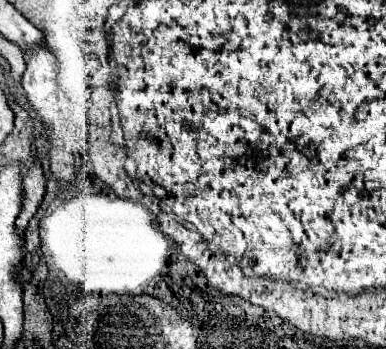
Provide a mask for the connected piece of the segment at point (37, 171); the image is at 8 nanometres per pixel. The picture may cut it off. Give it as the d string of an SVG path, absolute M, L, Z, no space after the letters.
M34 161L34 167L30 169L30 177L26 177L26 205L22 207L22 213L18 217L18 233L24 233L28 219L36 213L42 197L44 197L44 175L40 165Z

